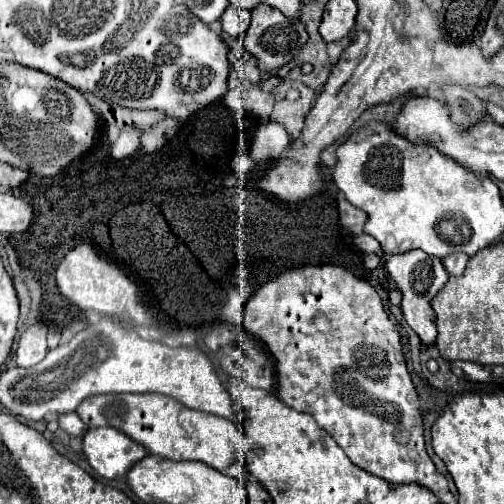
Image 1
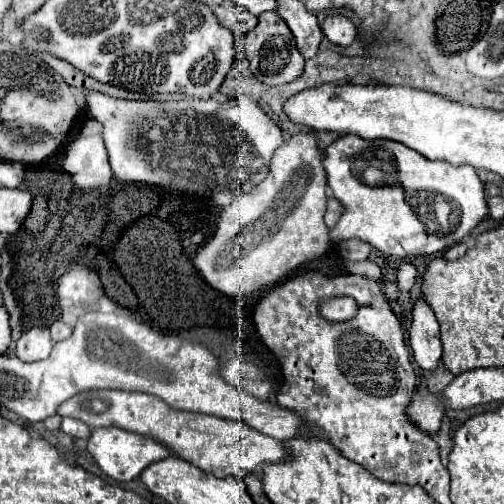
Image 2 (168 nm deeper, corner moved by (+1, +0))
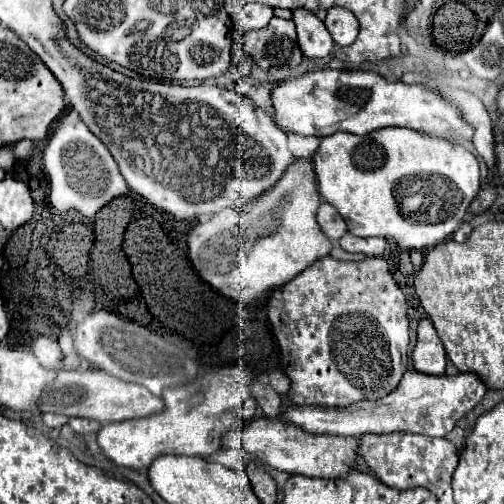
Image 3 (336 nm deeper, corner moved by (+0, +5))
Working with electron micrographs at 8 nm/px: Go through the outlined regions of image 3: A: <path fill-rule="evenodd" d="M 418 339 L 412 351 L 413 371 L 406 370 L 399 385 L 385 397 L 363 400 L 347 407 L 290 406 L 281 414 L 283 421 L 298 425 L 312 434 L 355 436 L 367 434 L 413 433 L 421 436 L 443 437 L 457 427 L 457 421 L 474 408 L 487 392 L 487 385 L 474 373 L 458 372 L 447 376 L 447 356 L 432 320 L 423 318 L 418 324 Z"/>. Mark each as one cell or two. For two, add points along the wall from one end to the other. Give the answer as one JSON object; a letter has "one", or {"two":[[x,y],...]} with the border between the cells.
{"A":{"two":[[413,371],[435,375],[445,374]]}}

